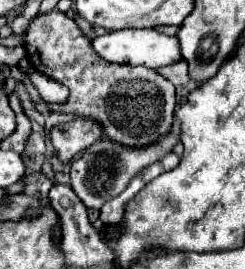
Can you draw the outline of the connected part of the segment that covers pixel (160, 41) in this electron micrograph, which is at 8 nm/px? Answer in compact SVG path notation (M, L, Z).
M122 29L122 31L112 31L112 33L96 37L92 43L94 43L94 49L106 61L114 61L114 63L144 65L144 67L158 69L158 67L166 67L166 65L174 65L174 63L182 61L178 39L176 37L168 37L164 33L158 33L156 29Z

